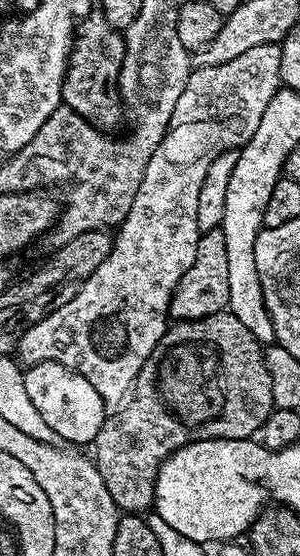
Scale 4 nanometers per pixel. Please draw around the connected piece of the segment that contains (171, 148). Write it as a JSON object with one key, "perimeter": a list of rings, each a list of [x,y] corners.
{"perimeter":[[[264,43],[259,47],[250,48],[241,56],[236,56],[229,63],[221,63],[218,66],[198,66],[190,73],[187,84],[183,88],[183,96],[179,96],[179,104],[175,104],[175,112],[169,121],[169,131],[163,136],[161,143],[155,147],[149,161],[145,163],[145,175],[141,181],[141,187],[136,196],[133,197],[133,203],[127,212],[124,222],[121,223],[116,231],[112,250],[109,251],[108,256],[103,260],[103,264],[99,264],[99,268],[95,268],[95,272],[85,281],[83,288],[79,288],[75,300],[67,300],[67,304],[63,304],[59,309],[53,310],[46,318],[39,320],[39,324],[35,324],[30,330],[25,331],[25,335],[19,343],[19,355],[21,354],[22,359],[20,358],[20,361],[22,363],[32,364],[52,360],[61,362],[63,365],[71,367],[72,370],[77,370],[83,376],[87,376],[87,380],[91,380],[91,384],[95,384],[95,392],[99,392],[99,396],[105,402],[106,407],[109,408],[120,407],[130,397],[133,384],[136,382],[143,364],[151,356],[151,352],[157,347],[158,342],[166,337],[165,318],[167,319],[169,314],[169,299],[173,297],[173,292],[177,289],[178,280],[185,275],[187,268],[191,268],[191,264],[197,255],[199,245],[199,237],[197,238],[197,233],[199,233],[197,201],[199,200],[199,192],[205,183],[207,172],[220,154],[236,151],[249,142],[251,136],[255,136],[255,128],[259,128],[259,120],[263,116],[263,112],[267,112],[267,104],[271,104],[271,96],[275,96],[275,92],[282,89],[282,86],[281,47],[271,43]]]}

